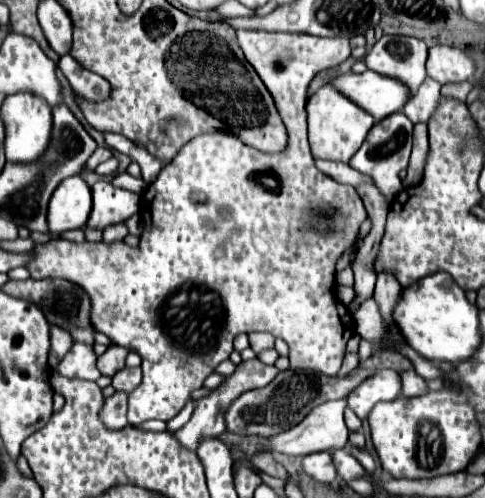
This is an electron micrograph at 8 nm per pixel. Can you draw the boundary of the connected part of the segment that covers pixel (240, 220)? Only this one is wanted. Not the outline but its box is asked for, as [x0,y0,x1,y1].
[25,29,367,427]

